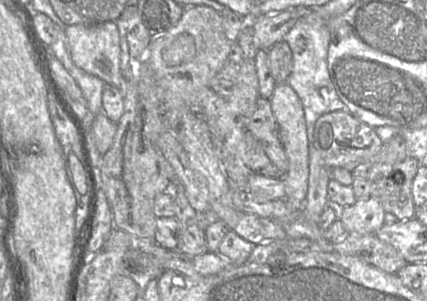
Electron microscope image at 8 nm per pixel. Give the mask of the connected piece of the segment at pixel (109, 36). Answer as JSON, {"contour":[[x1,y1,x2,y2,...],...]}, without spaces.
{"contour":[[116,21,98,24,66,25,64,28,71,58,76,66,101,78,106,84,125,90,122,74,120,36]]}

